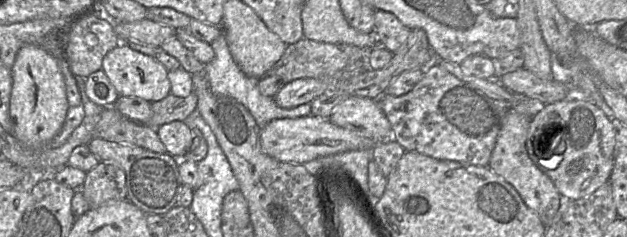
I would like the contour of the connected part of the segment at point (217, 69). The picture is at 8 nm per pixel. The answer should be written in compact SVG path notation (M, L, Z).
M221 33L210 45L215 56L212 61L205 64L204 71L212 92L232 97L244 105L260 129L275 119L300 118L311 114L311 103L286 109L278 106L274 98L262 95L259 90L259 79L245 75L233 60L224 33Z

